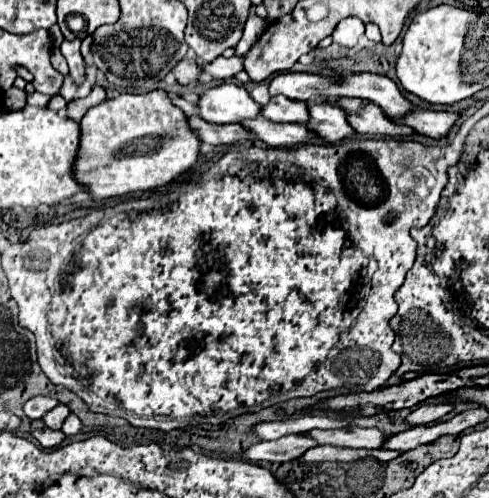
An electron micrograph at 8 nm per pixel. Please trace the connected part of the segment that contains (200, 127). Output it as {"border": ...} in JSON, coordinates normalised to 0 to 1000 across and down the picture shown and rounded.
{"border":[[[389,231],[384,239],[389,239],[393,259],[405,263],[409,283],[429,287],[429,291],[474,291],[474,287],[487,287],[491,279],[515,279],[515,267],[495,259],[491,247],[434,251],[434,247],[421,247],[405,231]]]}

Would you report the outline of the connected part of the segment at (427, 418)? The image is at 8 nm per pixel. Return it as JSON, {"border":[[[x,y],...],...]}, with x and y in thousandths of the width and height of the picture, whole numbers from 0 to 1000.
{"border":[[[904,809],[904,813],[859,813],[855,821],[847,821],[830,837],[830,853],[838,853],[838,857],[875,853],[875,849],[896,845],[900,837],[908,837],[916,825],[924,825],[924,813],[916,813],[916,809]]]}

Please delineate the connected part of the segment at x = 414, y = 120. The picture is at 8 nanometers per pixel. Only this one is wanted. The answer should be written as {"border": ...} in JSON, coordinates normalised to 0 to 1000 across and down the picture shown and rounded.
{"border":[[[843,223],[826,239],[814,239],[814,247],[834,251],[863,271],[900,279],[920,267],[937,235],[941,227],[928,227],[928,223]]]}

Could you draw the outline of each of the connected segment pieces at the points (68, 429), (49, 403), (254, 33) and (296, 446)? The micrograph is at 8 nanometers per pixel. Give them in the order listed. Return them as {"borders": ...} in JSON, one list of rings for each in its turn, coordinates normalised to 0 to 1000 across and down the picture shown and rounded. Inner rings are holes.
{"borders":[[[[143,829],[143,833],[135,837],[131,853],[127,853],[127,869],[135,869],[135,873],[155,873],[164,861],[168,861],[164,841],[160,841],[151,829]]],[[[65,797],[49,809],[49,829],[61,841],[82,841],[90,829],[110,821],[115,813],[119,813],[119,801],[110,801],[110,797]]],[[[534,6],[526,16],[515,10],[515,14],[511,14],[511,34],[507,34],[507,42],[503,42],[499,74],[495,74],[495,78],[491,78],[491,86],[483,90],[483,110],[499,110],[499,106],[507,106],[507,102],[511,102],[511,94],[515,94],[515,90],[532,78],[532,70],[540,66],[544,50],[552,46],[554,42],[540,8]]],[[[585,873],[577,882],[564,886],[532,886],[524,894],[515,894],[511,902],[495,906],[491,918],[507,922],[507,926],[597,926],[605,918],[613,918],[613,910],[630,906],[634,898],[642,898],[646,890],[630,878],[618,873]]]]}

